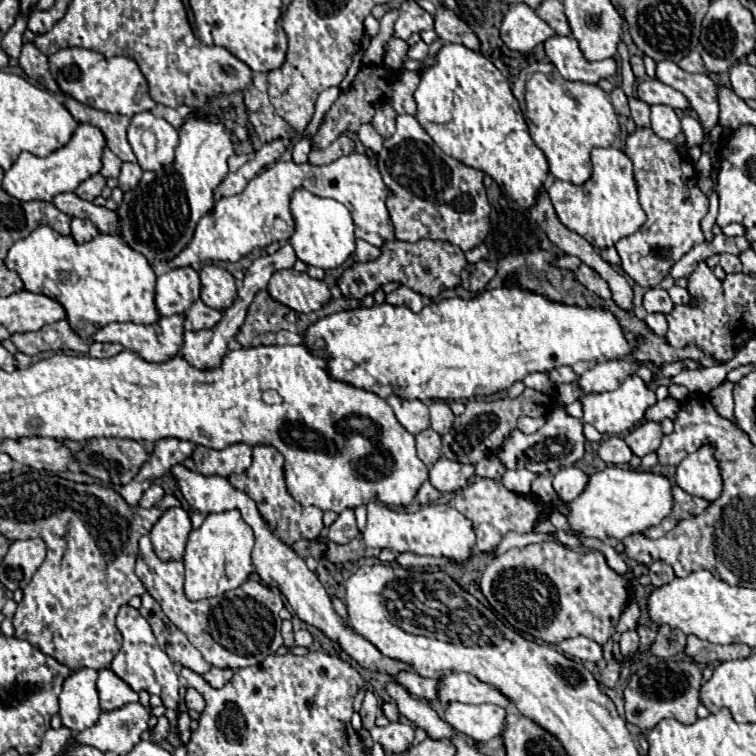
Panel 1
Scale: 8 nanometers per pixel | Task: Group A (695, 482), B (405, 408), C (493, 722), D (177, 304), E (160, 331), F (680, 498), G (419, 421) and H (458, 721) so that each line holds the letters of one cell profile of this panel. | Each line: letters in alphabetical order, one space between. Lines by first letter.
A
B G
C H
D
E
F

